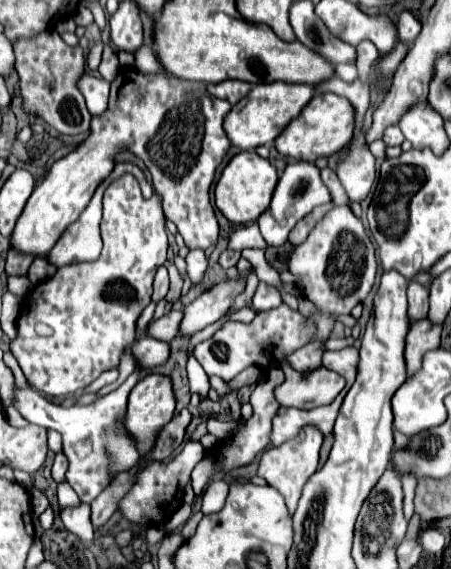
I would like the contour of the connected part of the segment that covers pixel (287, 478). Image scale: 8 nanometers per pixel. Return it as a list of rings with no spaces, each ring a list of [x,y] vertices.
[[[307,425],[299,431],[299,435],[291,441],[285,441],[279,447],[269,447],[267,451],[263,451],[261,461],[259,461],[259,471],[257,475],[265,477],[265,481],[275,487],[287,501],[287,507],[291,509],[291,513],[297,509],[297,501],[301,497],[301,489],[307,483],[307,479],[317,471],[317,463],[319,463],[319,449],[323,443],[323,433],[313,427]]]

